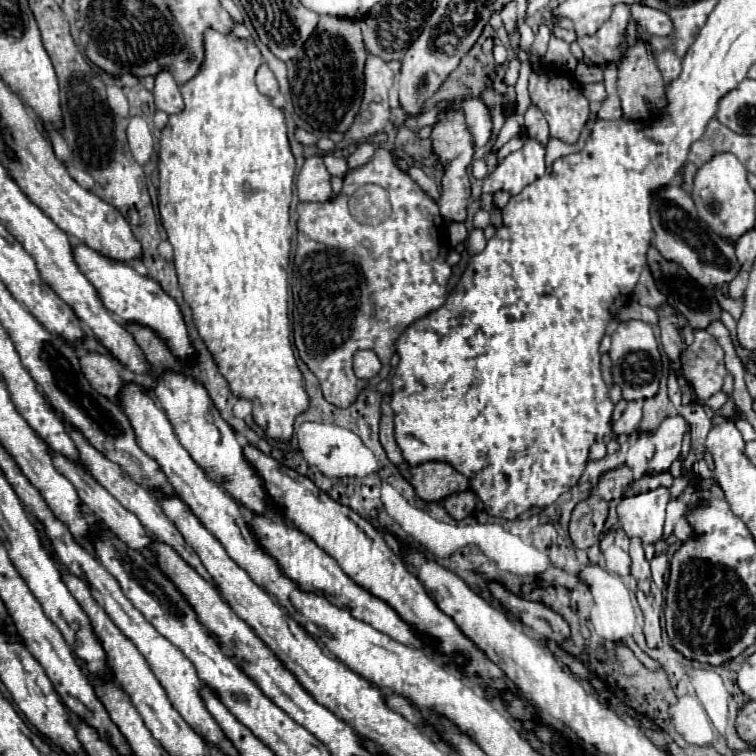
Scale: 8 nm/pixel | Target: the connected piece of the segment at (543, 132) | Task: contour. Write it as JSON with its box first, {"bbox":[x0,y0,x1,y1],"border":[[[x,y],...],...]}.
{"bbox":[525,106,549,138],"border":[[[529,106],[529,110],[525,112],[525,128],[527,134],[533,138],[549,138],[549,126],[547,120],[543,118],[543,114],[539,112],[537,106]]]}

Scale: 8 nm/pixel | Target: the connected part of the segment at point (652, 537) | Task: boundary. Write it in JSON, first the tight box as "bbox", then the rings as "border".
{"bbox":[617,488,671,546],"border":[[[657,488],[633,498],[623,498],[617,506],[619,524],[629,538],[639,538],[643,546],[655,544],[663,534],[665,506],[671,494],[667,488]]]}

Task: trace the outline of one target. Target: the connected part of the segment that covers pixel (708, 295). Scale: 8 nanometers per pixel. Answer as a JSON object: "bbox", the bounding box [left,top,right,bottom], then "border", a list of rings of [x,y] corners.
{"bbox":[647,246,721,330],"border":[[[651,246],[649,252],[647,252],[647,264],[649,264],[649,268],[651,268],[655,286],[667,296],[667,302],[669,302],[679,314],[683,314],[683,316],[687,318],[687,322],[691,324],[691,328],[703,330],[705,326],[709,326],[709,322],[721,318],[721,306],[719,306],[719,302],[715,300],[713,292],[709,292],[707,288],[699,286],[679,264],[665,260],[665,258],[659,254],[659,250],[657,250],[655,246]]]}

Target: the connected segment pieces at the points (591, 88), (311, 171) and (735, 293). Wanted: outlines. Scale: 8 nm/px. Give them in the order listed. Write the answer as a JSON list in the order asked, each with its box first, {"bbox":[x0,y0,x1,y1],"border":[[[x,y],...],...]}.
[{"bbox":[580,82,607,102],"border":[[[603,82],[581,85],[580,92],[589,101],[603,102],[607,98],[607,93]]]},{"bbox":[297,156,331,202],"border":[[[321,156],[305,160],[297,176],[297,196],[301,202],[327,202],[331,198],[331,174],[327,172]]]},{"bbox":[729,272,749,300],"border":[[[739,272],[737,274],[737,278],[729,286],[729,298],[733,298],[733,300],[741,300],[743,298],[743,292],[745,292],[745,286],[747,286],[747,278],[749,278],[747,272]]]}]

